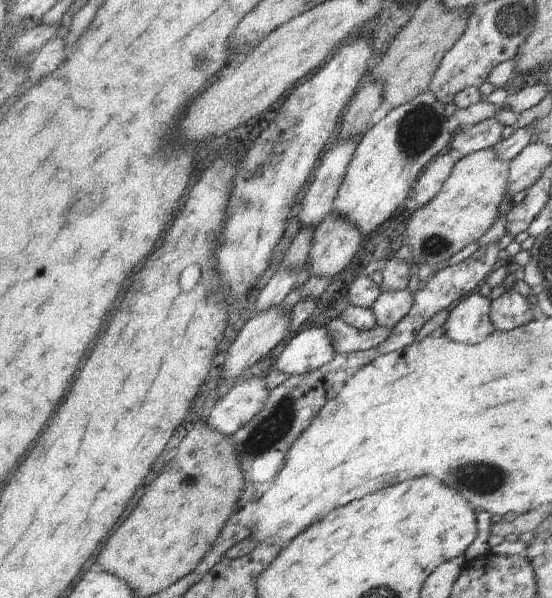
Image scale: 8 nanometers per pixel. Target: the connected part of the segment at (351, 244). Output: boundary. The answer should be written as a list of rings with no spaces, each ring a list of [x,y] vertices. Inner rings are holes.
[[[334,211],[315,229],[310,247],[311,275],[328,278],[340,275],[362,247],[361,231]]]

